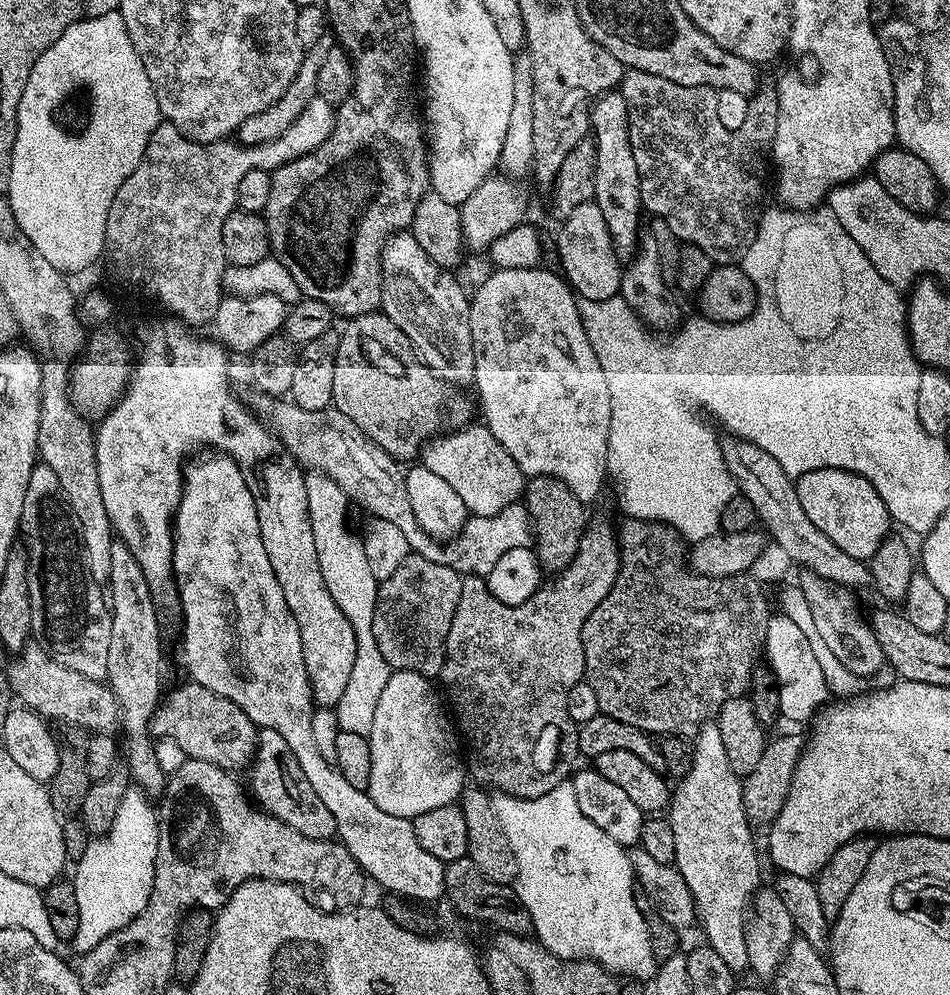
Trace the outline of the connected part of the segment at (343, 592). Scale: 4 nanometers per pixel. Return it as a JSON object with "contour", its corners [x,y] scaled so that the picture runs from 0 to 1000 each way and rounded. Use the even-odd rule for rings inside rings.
{"contour":[[[325,473],[321,477],[322,505],[326,513],[326,529],[331,533],[331,550],[335,553],[335,569],[339,573],[339,585],[347,593],[347,601],[356,605],[356,613],[364,617],[373,633],[375,657],[373,670],[360,702],[352,710],[358,735],[368,738],[381,738],[387,741],[389,730],[394,730],[394,714],[398,711],[398,702],[406,685],[411,685],[414,671],[402,661],[398,645],[394,642],[394,609],[398,585],[389,577],[389,565],[385,565],[383,544],[366,532],[366,511],[368,504],[365,496],[343,476]]]}

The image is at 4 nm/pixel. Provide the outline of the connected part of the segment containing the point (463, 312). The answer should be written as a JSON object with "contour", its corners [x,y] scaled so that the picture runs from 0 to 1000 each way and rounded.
{"contour":[[[433,232],[415,233],[400,252],[400,310],[432,340],[443,364],[473,388],[500,387],[499,344],[495,336],[495,297],[475,272],[463,269],[440,247]]]}

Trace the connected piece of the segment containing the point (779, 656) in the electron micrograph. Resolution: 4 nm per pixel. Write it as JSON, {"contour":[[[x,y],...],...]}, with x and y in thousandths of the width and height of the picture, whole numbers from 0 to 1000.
{"contour":[[[815,615],[807,623],[804,648],[804,659],[807,659],[817,683],[815,694],[820,719],[836,726],[854,723],[874,696],[849,640],[838,625],[822,615]]]}

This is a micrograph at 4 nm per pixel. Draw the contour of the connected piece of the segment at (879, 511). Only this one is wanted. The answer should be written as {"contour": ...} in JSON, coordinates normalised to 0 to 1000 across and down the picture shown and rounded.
{"contour":[[[881,470],[853,472],[837,479],[837,483],[840,505],[844,505],[844,513],[848,513],[853,525],[857,525],[857,529],[861,529],[861,533],[865,533],[865,537],[869,537],[869,541],[882,549],[882,553],[895,557],[895,561],[917,564],[924,549],[928,549],[937,537],[938,531],[935,530],[941,527],[924,492],[920,492],[912,480]]]}

